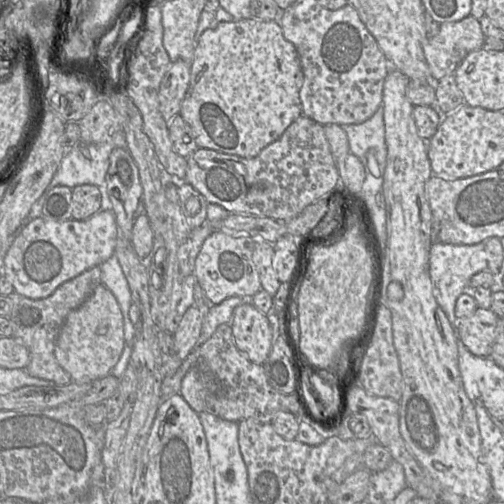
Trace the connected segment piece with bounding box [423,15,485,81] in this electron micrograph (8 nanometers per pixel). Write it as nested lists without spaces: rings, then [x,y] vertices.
[[[471,15],[454,22],[440,23],[438,33],[426,38],[423,54],[431,80],[438,81],[454,72],[466,55],[483,47],[485,36],[479,20]]]

